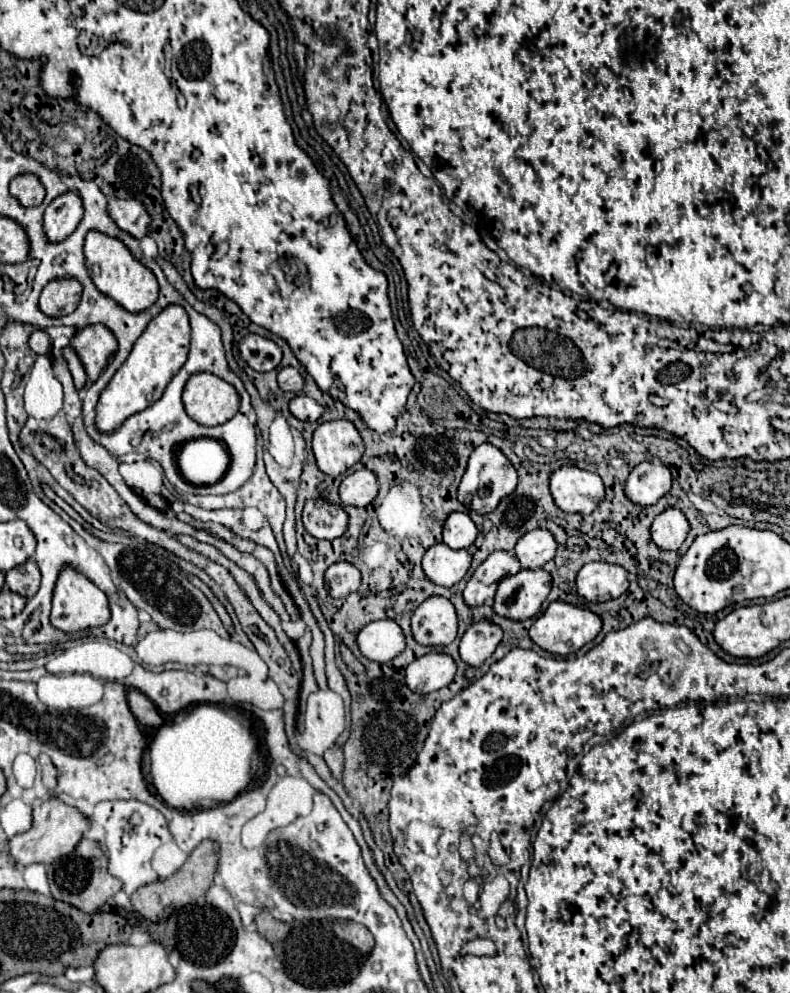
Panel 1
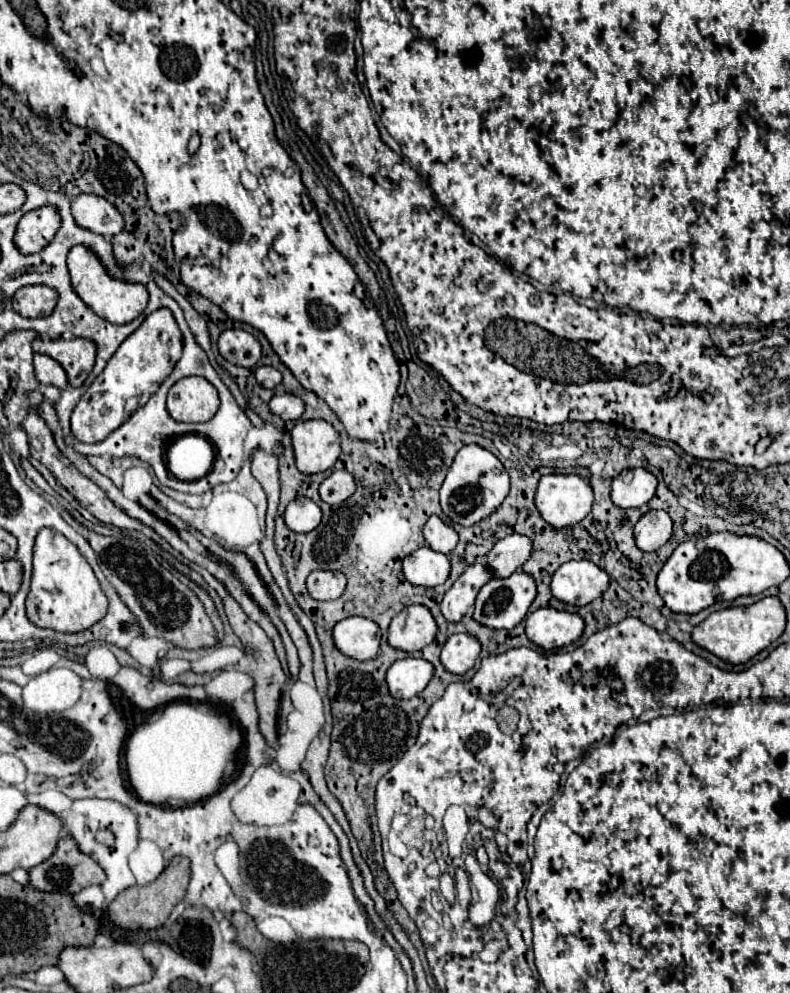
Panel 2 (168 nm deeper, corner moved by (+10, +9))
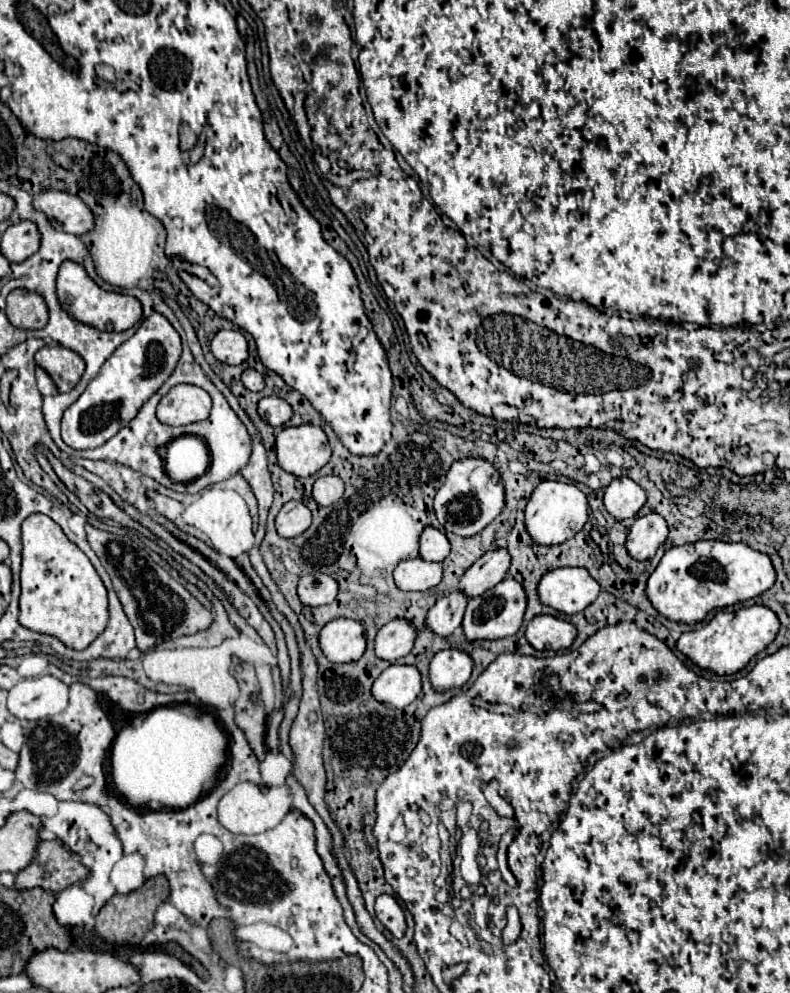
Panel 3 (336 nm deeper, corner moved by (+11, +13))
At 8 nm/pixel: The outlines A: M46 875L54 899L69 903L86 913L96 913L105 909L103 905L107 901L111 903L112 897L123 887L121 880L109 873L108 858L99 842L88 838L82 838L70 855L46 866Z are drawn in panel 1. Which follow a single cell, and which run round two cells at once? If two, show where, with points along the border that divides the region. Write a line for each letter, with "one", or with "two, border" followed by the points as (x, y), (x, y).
A: one

